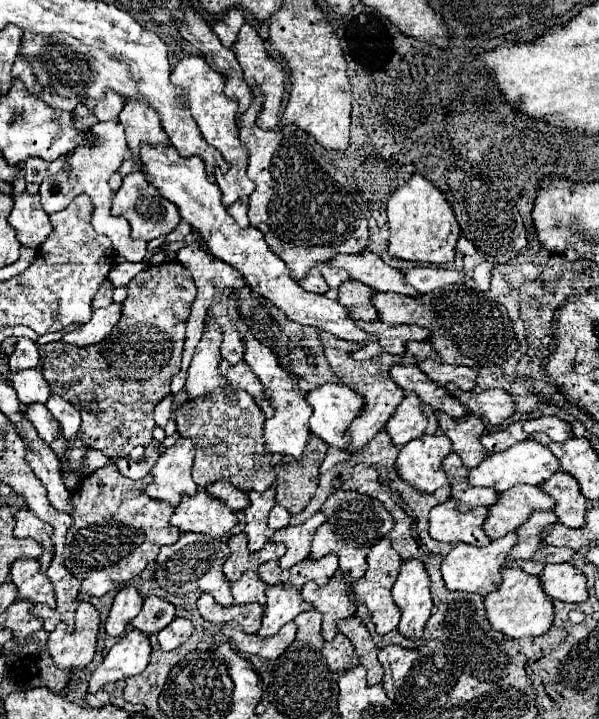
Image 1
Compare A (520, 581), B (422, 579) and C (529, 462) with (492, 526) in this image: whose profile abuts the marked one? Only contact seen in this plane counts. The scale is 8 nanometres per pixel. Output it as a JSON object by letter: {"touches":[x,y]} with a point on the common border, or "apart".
{"A":"apart","B":"apart","C":{"touches":[517,485]}}

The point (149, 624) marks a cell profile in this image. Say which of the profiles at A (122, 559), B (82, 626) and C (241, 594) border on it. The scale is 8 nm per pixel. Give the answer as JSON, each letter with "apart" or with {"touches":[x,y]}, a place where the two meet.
{"A":"apart","B":"apart","C":"apart"}

